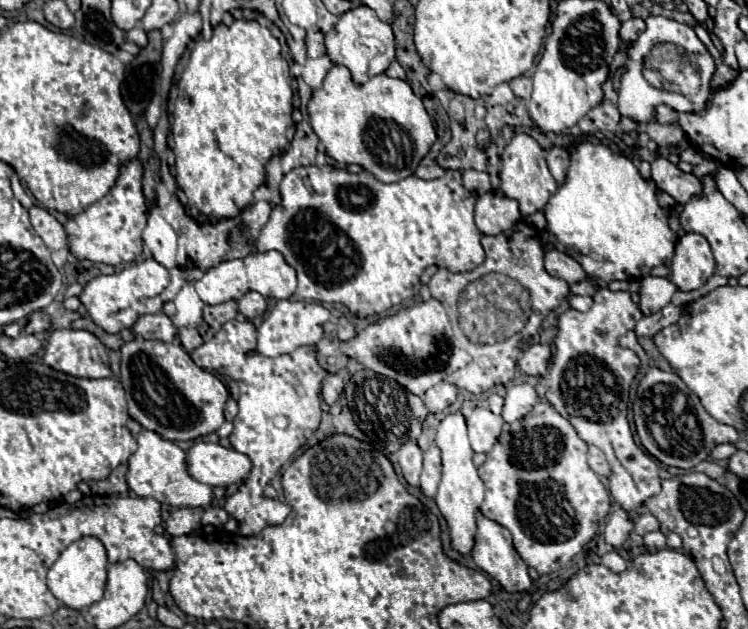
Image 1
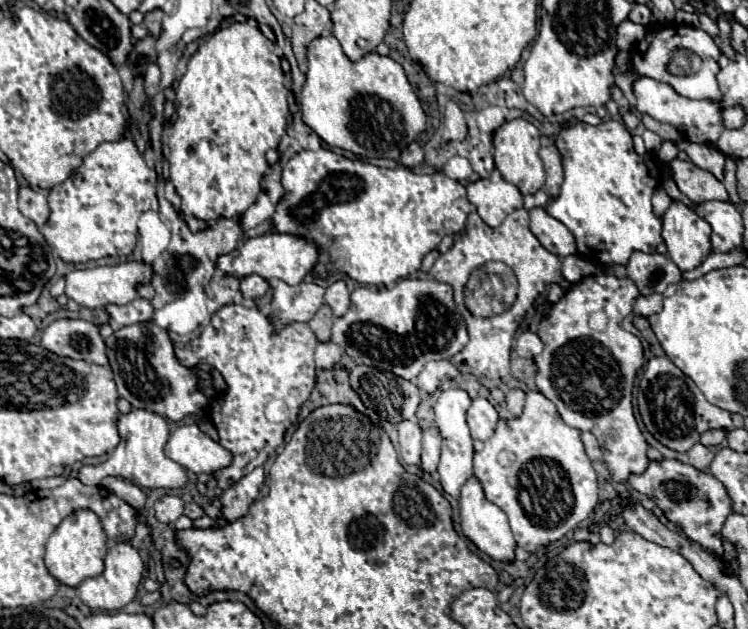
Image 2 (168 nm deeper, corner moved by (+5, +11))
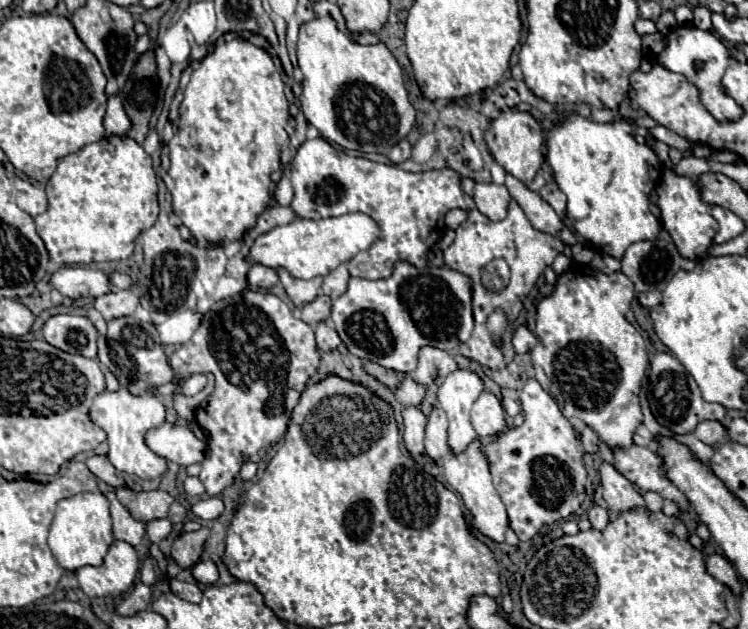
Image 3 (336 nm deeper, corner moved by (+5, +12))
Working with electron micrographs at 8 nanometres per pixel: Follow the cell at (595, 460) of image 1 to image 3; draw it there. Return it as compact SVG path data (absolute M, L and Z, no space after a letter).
M583 428L583 432L581 432L581 444L583 444L585 452L597 452L599 438L597 438L597 434L591 428Z

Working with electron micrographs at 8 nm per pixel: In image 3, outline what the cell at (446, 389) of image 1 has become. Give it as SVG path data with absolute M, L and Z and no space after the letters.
M423 346L419 350L419 364L411 372L411 378L423 386L429 386L437 376L449 374L455 368L457 368L457 364L449 352L433 348L433 346Z

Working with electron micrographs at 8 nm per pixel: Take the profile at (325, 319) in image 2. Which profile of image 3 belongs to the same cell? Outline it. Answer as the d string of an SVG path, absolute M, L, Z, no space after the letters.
M321 294L321 296L317 296L313 302L309 302L309 304L303 306L299 316L301 316L301 320L303 320L305 324L315 326L317 322L327 320L329 314L331 314L331 298L325 296L325 294Z

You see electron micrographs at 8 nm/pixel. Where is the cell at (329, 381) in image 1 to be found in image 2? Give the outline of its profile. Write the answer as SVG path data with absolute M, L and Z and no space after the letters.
M333 341L319 343L315 349L317 369L333 369L341 361L341 355L343 355L343 349L339 345L335 345Z

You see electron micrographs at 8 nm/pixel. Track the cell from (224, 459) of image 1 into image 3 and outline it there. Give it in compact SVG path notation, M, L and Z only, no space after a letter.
M163 422L161 426L145 432L145 444L161 458L179 466L203 462L207 456L207 444L199 440L187 426L175 426Z

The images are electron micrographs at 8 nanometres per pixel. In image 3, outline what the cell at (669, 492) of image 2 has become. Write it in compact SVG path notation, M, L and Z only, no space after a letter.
M631 444L629 448L613 448L615 454L615 462L613 466L629 480L633 482L641 492L653 490L657 494L661 494L663 498L669 498L673 502L679 504L679 508L687 508L687 500L683 496L683 492L679 492L661 472L661 458L645 448L645 446L637 446Z

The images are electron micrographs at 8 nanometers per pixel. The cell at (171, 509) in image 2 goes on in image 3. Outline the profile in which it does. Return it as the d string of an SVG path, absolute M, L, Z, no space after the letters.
M103 481L98 482L98 488L101 492L102 490L115 492L117 500L125 506L125 510L143 524L157 520L157 518L167 518L169 506L173 504L173 498L161 490L145 492L145 490L133 490L129 486L113 488Z

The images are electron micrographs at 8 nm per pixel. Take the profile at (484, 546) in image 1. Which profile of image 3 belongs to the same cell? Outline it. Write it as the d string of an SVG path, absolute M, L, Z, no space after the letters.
M475 438L463 452L449 450L443 456L443 470L445 470L445 478L451 484L451 488L455 488L461 494L463 504L471 510L471 514L475 518L475 528L479 532L483 532L485 536L493 538L495 542L503 542L505 540L503 534L507 528L507 510L501 502L497 490L493 488L489 462L487 462L487 456L483 452L483 444L479 442L479 438Z

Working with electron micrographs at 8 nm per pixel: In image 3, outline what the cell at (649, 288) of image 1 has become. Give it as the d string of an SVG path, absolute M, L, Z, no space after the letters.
M643 240L631 244L623 258L621 258L621 272L633 282L635 292L649 292L649 290L663 290L665 284L673 278L673 272L677 268L695 268L695 262L689 258L683 258L677 250L677 246L671 240Z

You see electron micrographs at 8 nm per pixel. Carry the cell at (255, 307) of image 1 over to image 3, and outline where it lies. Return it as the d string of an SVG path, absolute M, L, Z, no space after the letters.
M253 264L249 274L247 274L247 282L251 288L259 290L259 288L273 288L279 282L277 270L263 266L263 264Z

